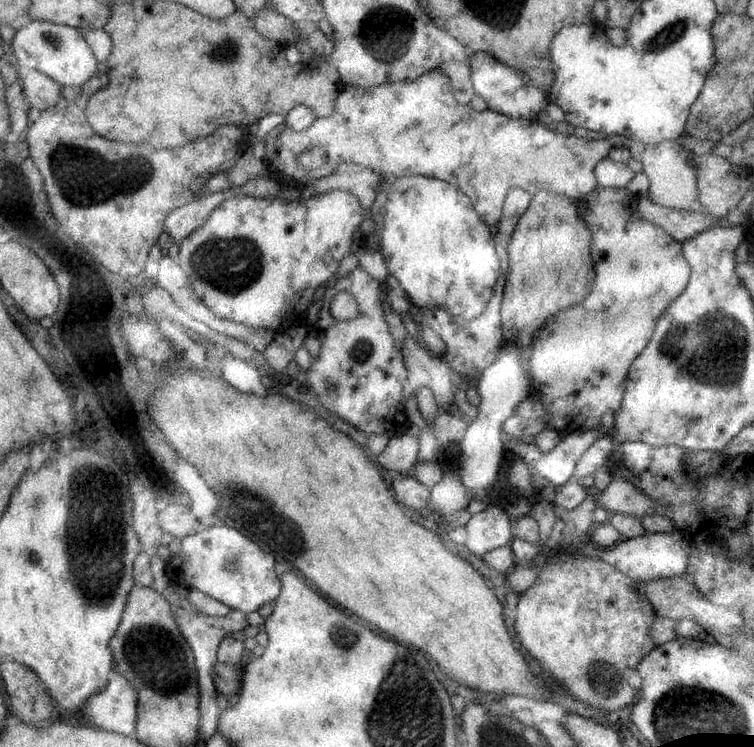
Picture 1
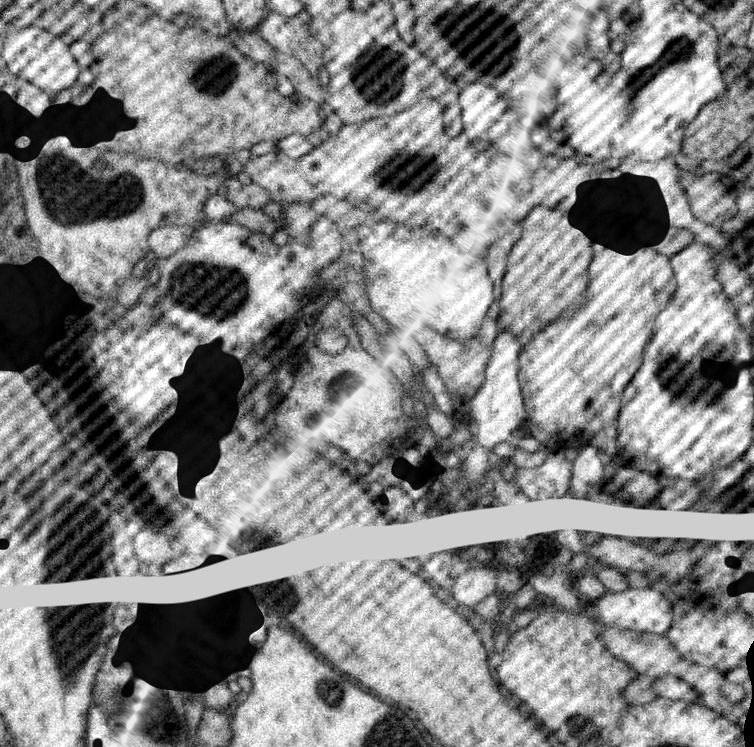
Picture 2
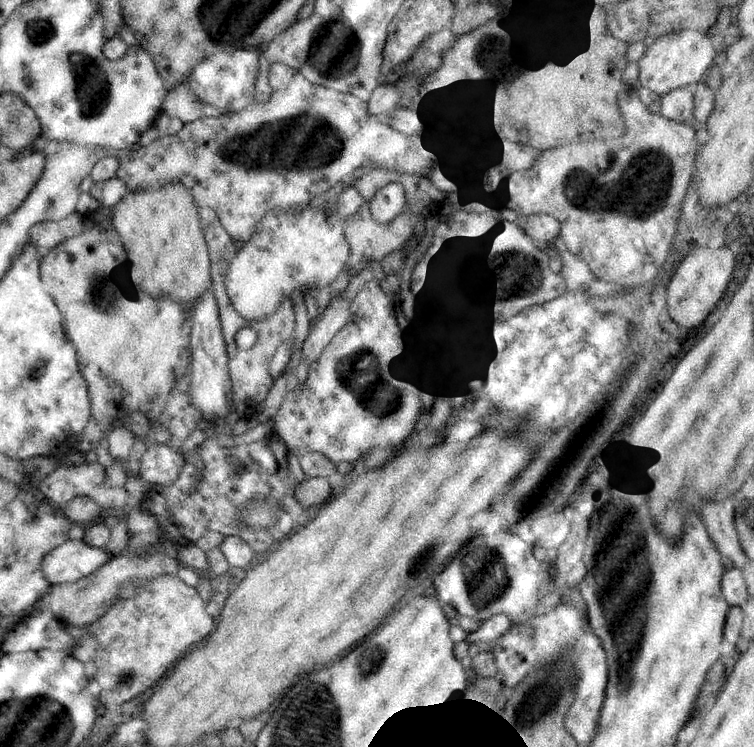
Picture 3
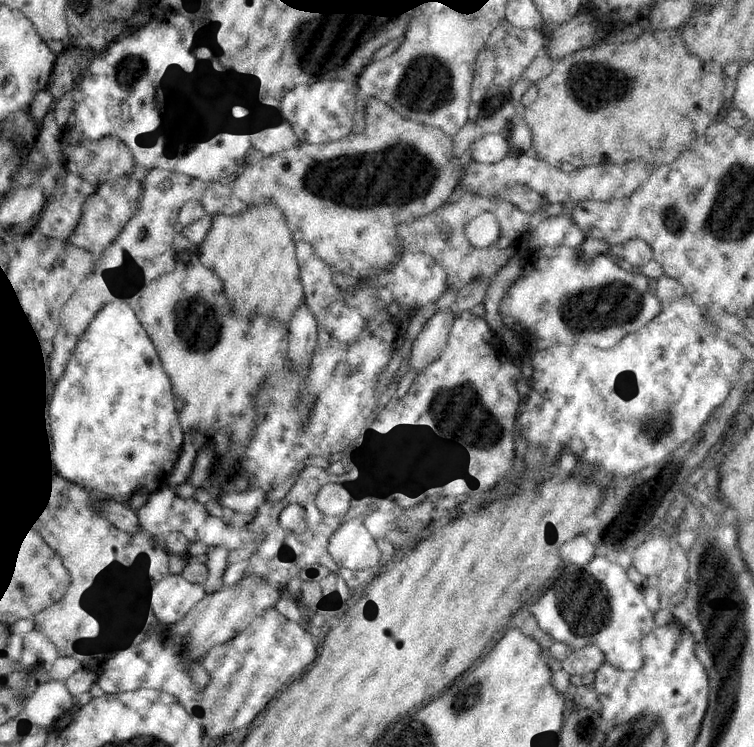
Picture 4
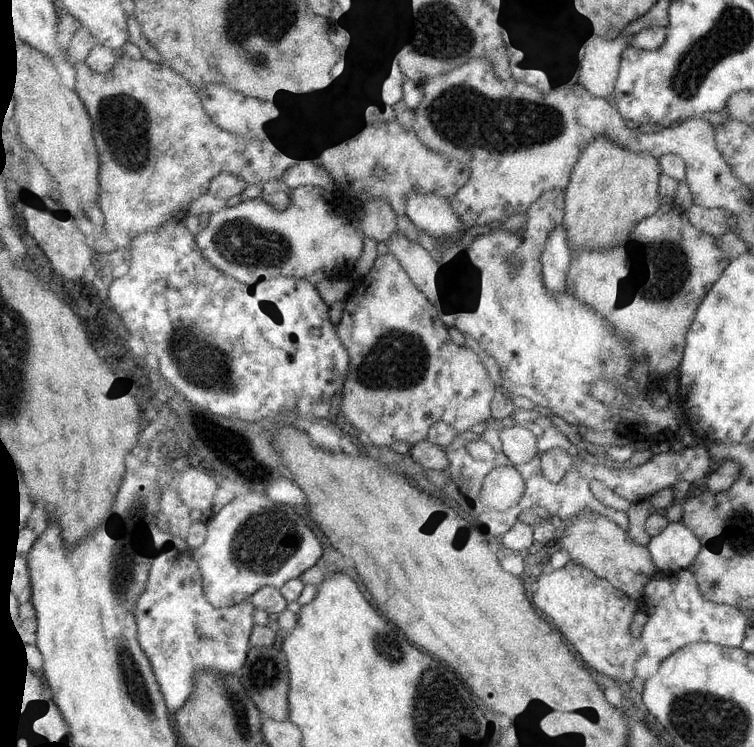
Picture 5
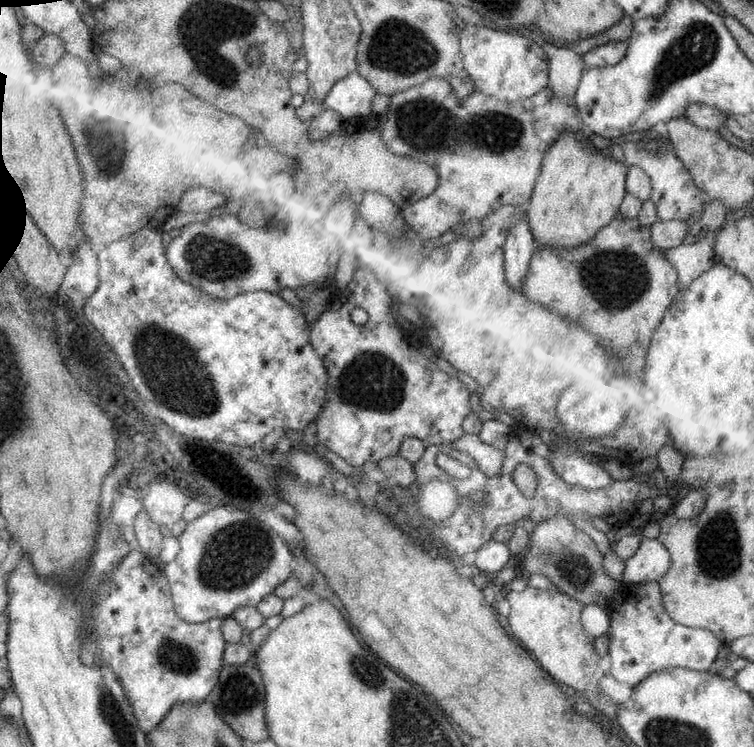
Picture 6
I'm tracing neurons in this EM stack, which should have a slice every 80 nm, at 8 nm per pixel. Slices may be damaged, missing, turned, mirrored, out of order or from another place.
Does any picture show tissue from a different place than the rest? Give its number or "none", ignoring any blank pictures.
none

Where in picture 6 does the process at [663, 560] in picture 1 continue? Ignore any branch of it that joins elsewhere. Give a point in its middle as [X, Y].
[652, 562]

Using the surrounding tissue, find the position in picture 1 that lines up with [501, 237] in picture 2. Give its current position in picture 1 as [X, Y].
[508, 212]

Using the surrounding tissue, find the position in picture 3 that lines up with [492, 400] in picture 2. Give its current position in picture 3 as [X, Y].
[220, 387]

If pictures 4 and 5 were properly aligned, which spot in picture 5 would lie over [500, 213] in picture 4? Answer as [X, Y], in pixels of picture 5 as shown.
[362, 154]

